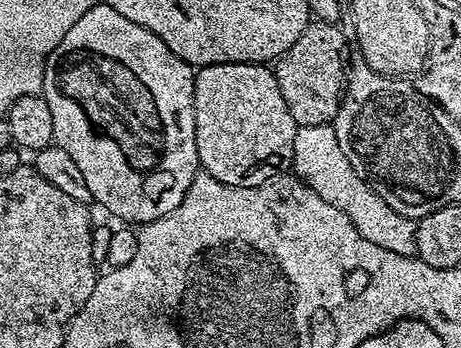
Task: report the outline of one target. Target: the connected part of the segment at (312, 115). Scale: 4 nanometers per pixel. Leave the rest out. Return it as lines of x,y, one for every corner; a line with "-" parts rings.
311,21
300,32
300,40
288,48
282,57
273,63
272,69
284,95
284,104
292,112
297,126
324,126
333,123
344,93
344,70
342,74
342,49
346,38
341,25
332,22

